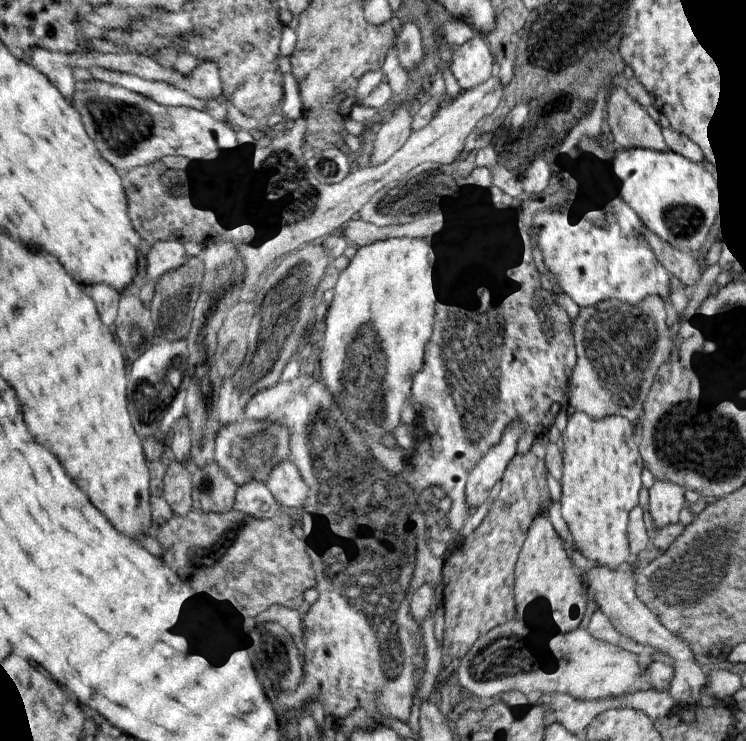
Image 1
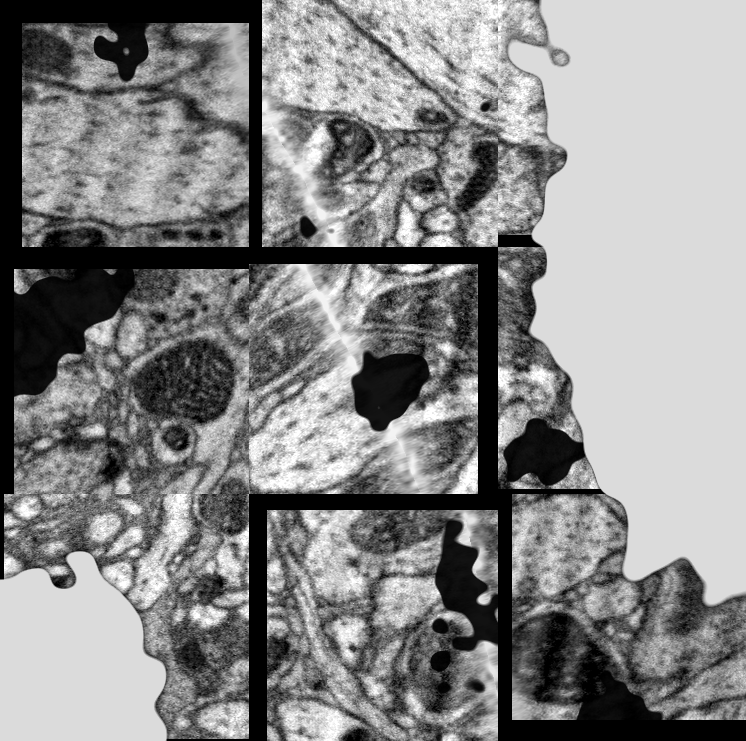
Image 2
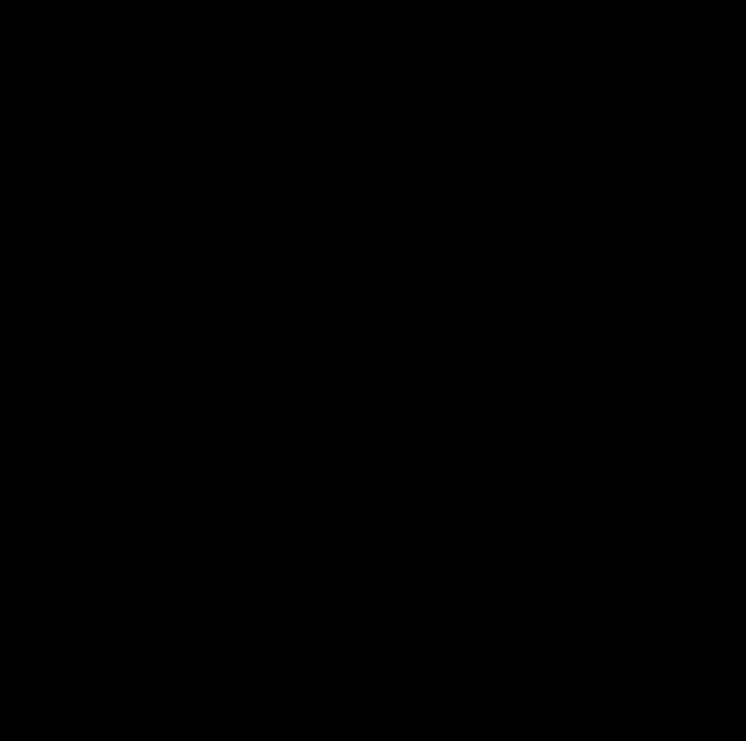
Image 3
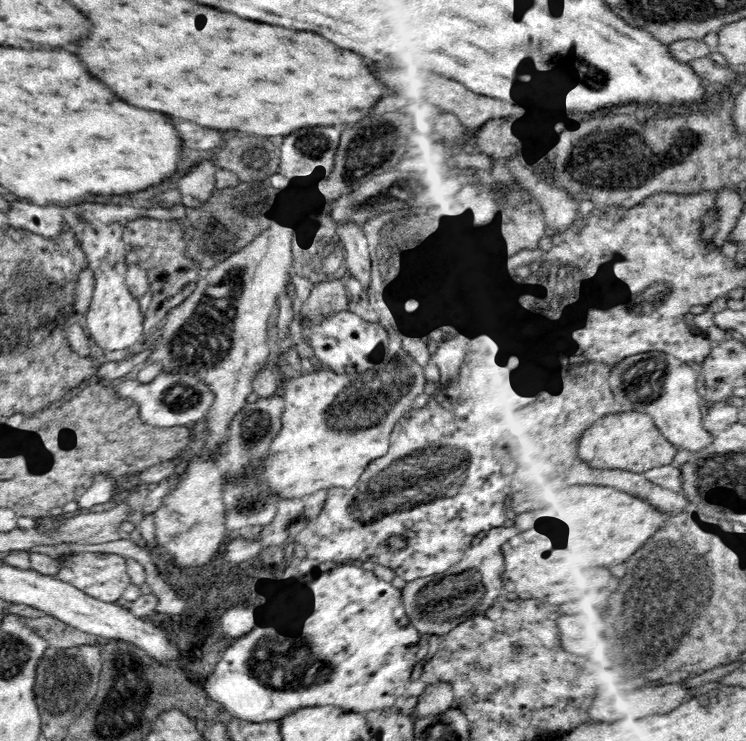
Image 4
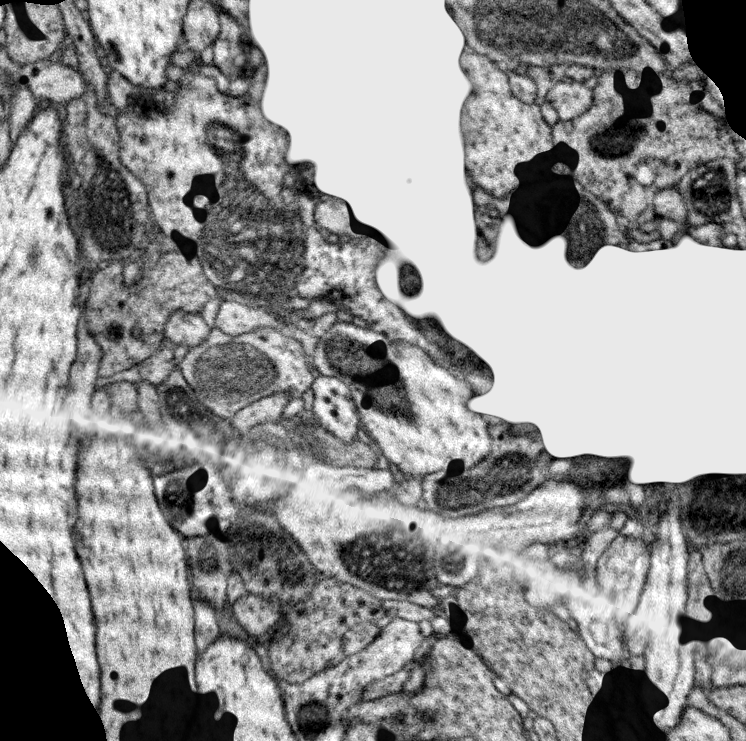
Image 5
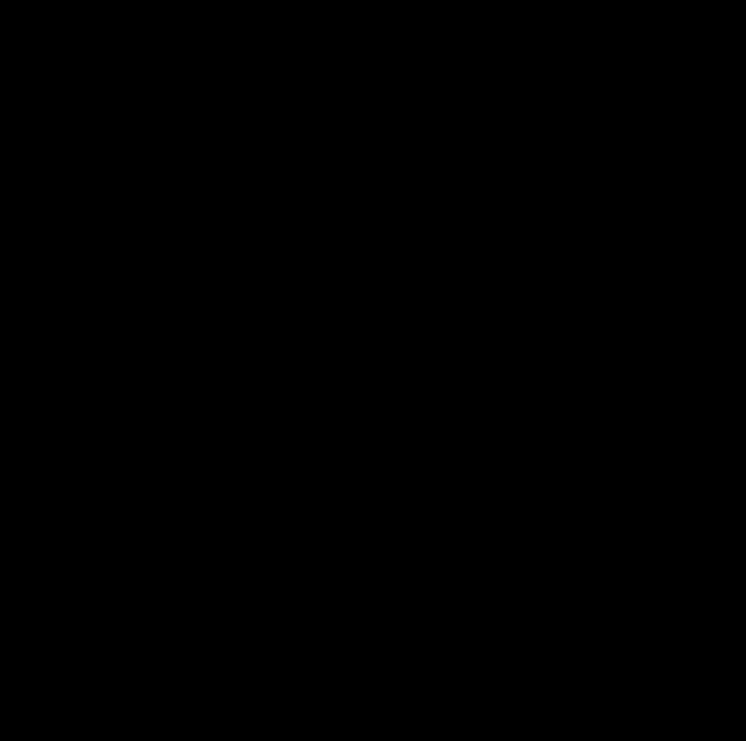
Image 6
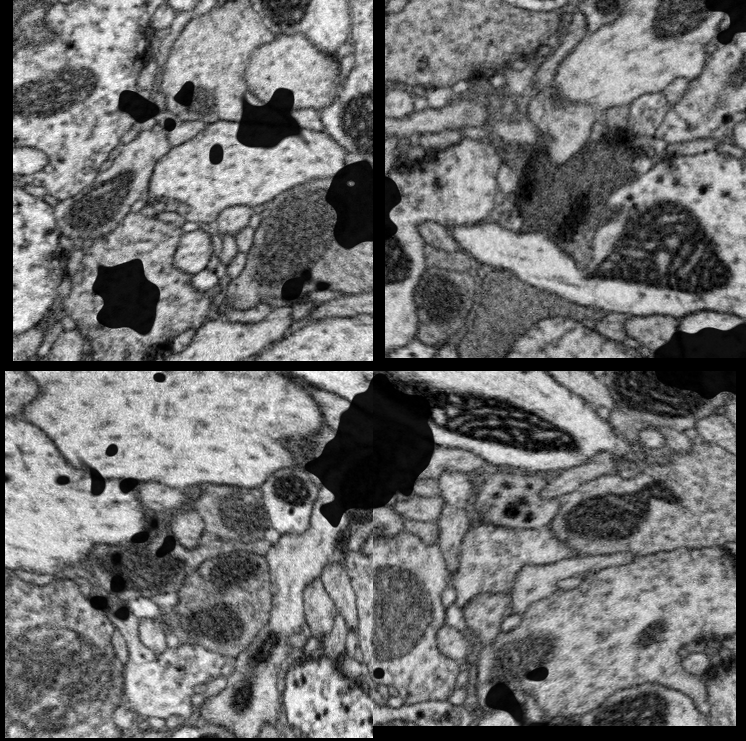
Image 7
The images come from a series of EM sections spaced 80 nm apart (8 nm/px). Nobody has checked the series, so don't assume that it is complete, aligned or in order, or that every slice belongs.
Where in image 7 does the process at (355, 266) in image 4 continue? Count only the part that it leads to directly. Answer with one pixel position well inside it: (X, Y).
(339, 587)

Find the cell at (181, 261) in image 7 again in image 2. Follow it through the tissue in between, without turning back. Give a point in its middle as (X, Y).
(613, 599)

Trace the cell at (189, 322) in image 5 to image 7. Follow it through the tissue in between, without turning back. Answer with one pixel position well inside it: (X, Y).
(490, 559)

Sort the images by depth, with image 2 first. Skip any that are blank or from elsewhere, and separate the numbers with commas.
2, 1, 5, 4, 7

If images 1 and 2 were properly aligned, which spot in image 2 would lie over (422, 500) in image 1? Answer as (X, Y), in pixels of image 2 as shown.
(509, 339)

